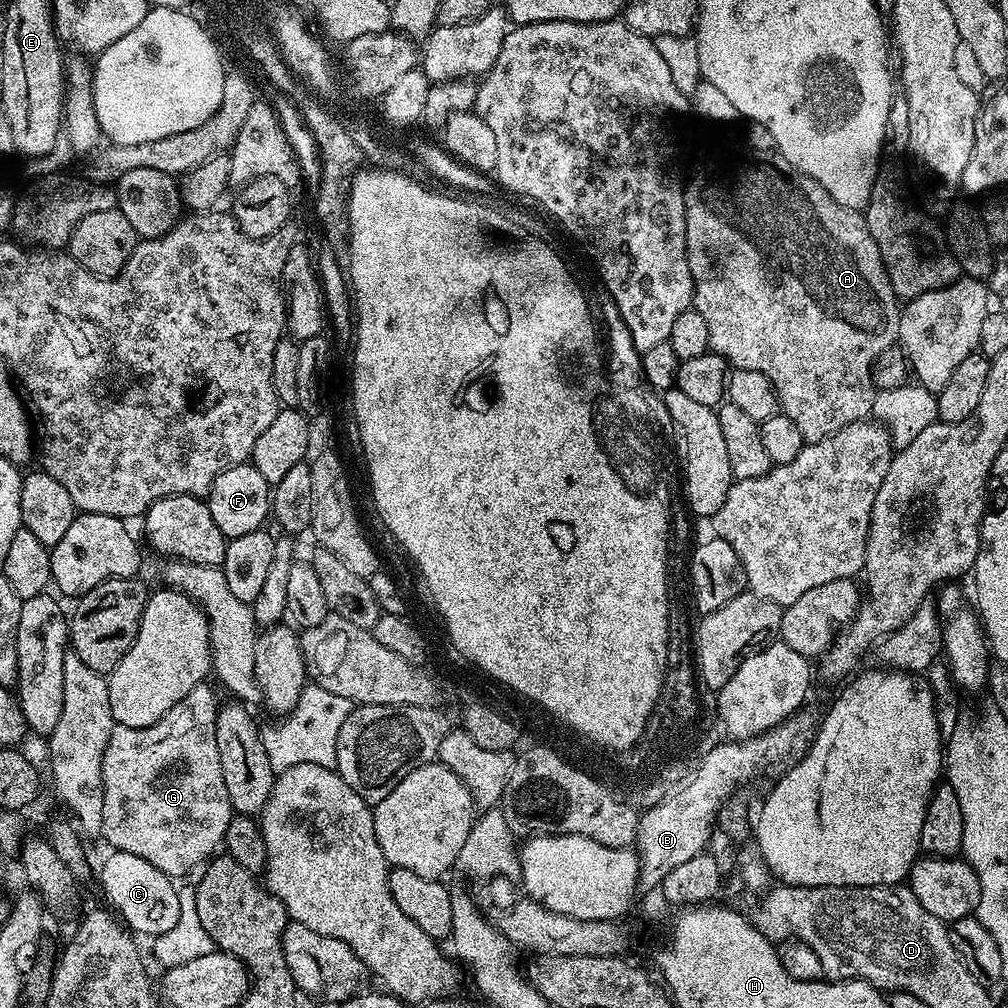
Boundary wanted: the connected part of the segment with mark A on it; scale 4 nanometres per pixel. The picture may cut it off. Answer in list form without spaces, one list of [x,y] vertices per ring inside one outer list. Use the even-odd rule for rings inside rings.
[[[703,82],[697,84],[697,88],[690,92],[690,108],[695,115],[697,112],[702,119],[708,120],[708,133],[705,134],[704,145],[700,148],[700,161],[696,164],[696,173],[693,174],[692,180],[690,176],[684,190],[686,254],[694,282],[692,303],[696,312],[702,314],[702,319],[706,321],[706,331],[710,334],[709,349],[726,358],[732,368],[758,370],[758,374],[766,374],[766,378],[770,378],[778,394],[781,413],[788,416],[790,422],[795,422],[798,430],[802,430],[805,444],[813,444],[842,430],[842,426],[850,426],[872,416],[872,403],[878,391],[876,385],[872,383],[874,358],[878,358],[882,350],[897,343],[902,308],[898,303],[896,291],[892,288],[886,266],[882,262],[878,242],[874,242],[864,220],[863,211],[838,206],[838,202],[830,198],[828,191],[817,180],[799,172],[790,162],[786,162],[774,138],[770,138],[770,130],[766,130],[758,122],[747,120],[727,100],[726,94],[718,90],[718,86],[710,86]]]

